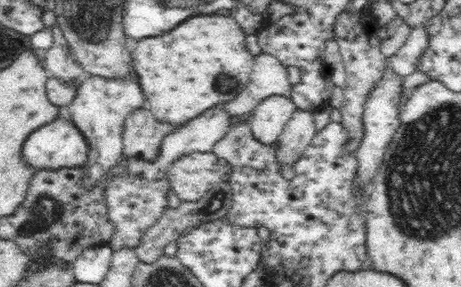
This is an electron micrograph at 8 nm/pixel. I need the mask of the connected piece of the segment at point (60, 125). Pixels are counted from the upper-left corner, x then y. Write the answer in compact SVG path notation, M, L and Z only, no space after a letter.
M67 117L60 118L46 124L34 133L26 137L22 145L22 161L28 163L34 170L58 170L66 168L82 167L88 160L88 145L80 131L74 127L74 123Z

